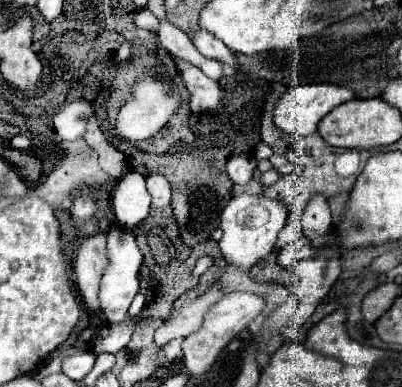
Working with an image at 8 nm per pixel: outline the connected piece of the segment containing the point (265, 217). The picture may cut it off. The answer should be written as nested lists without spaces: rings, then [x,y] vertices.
[[[251,193],[235,195],[221,213],[223,239],[219,241],[219,247],[225,261],[241,269],[251,269],[261,257],[265,257],[275,249],[277,235],[285,227],[287,215],[289,215],[287,205],[281,199],[269,199],[265,195],[251,195]]]

